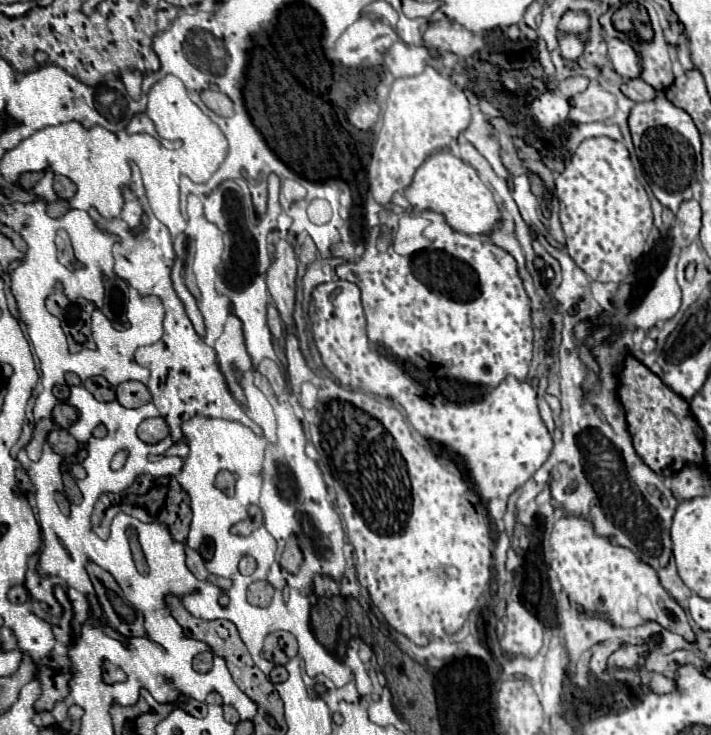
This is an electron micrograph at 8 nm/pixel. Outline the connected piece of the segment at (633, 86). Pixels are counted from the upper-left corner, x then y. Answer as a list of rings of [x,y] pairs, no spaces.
[[[641,78],[625,80],[619,88],[621,88],[621,92],[623,92],[629,100],[633,100],[633,102],[645,102],[645,100],[653,100],[653,98],[657,96],[655,90],[653,90],[649,84],[645,84]]]

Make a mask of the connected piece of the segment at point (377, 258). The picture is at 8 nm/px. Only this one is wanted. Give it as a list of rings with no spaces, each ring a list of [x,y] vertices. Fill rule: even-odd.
[[[427,212],[427,218],[431,222],[431,234],[427,234],[431,246],[425,250],[427,258],[425,254],[421,254],[423,258],[405,258],[391,248],[379,252],[375,248],[375,232],[369,236],[365,252],[357,262],[347,260],[335,268],[341,280],[355,282],[361,288],[369,340],[375,346],[383,346],[399,360],[413,362],[421,370],[428,366],[437,378],[467,380],[489,388],[495,388],[509,374],[517,380],[525,380],[533,356],[533,322],[531,304],[513,256],[485,236],[465,236],[455,232],[437,212]]]

